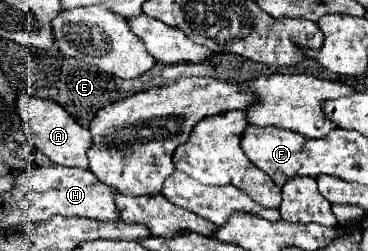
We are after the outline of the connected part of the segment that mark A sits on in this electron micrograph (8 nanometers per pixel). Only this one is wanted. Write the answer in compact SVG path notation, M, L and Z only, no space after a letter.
M19 95L19 113L23 119L23 133L33 141L39 153L47 155L53 163L65 165L65 167L81 167L89 169L87 165L87 149L91 147L91 133L77 125L77 121L57 103L37 99L31 95Z

